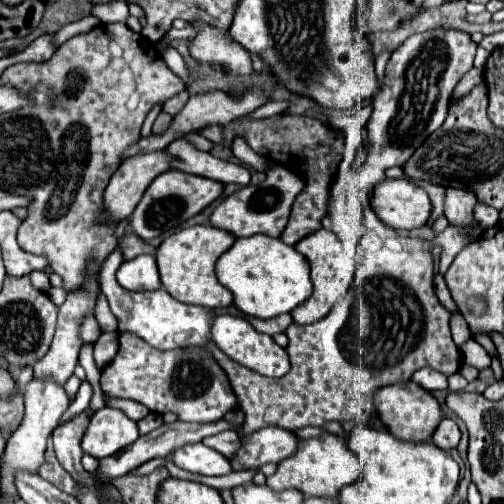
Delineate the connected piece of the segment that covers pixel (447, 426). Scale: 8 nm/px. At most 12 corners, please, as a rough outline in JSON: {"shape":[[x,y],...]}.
{"shape":[[444,417],[432,443],[440,449],[456,449],[460,433],[456,421]]}

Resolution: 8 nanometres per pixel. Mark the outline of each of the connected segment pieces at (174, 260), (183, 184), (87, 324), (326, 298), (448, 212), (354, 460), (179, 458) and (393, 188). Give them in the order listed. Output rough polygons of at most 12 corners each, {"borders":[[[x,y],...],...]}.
{"borders":[[[214,225],[166,237],[162,287],[182,303],[228,307],[214,265],[234,241]],[[170,169],[130,217],[154,239],[224,193],[220,181]],[[94,317],[82,323],[82,341],[96,343],[100,325]],[[336,233],[294,247],[308,259],[312,297],[292,311],[300,325],[330,313],[352,279]],[[444,187],[444,215],[474,225],[472,189]],[[346,439],[300,443],[266,479],[274,491],[336,499],[362,465]],[[204,443],[176,449],[180,469],[198,475],[232,473],[230,459]],[[382,179],[370,203],[392,229],[418,229],[430,199],[412,181]]]}

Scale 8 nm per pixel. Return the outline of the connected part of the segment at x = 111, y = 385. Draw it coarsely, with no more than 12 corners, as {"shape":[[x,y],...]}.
{"shape":[[134,333],[102,371],[110,397],[214,423],[238,407],[208,347]]}

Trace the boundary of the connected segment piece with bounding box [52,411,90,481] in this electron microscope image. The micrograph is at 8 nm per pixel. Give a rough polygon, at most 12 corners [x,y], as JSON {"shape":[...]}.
{"shape":[[88,411],[74,415],[52,433],[56,457],[74,477],[84,473],[80,439]]}

